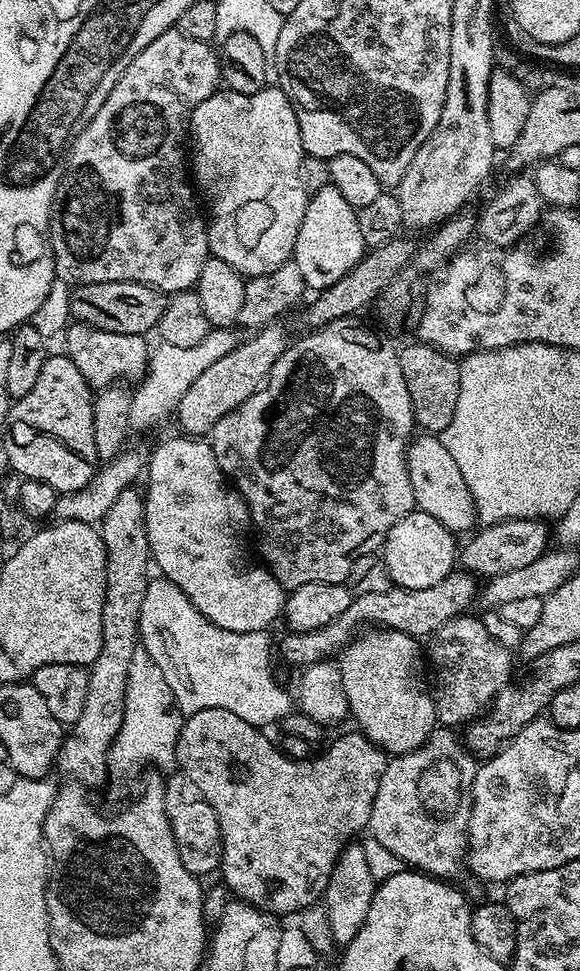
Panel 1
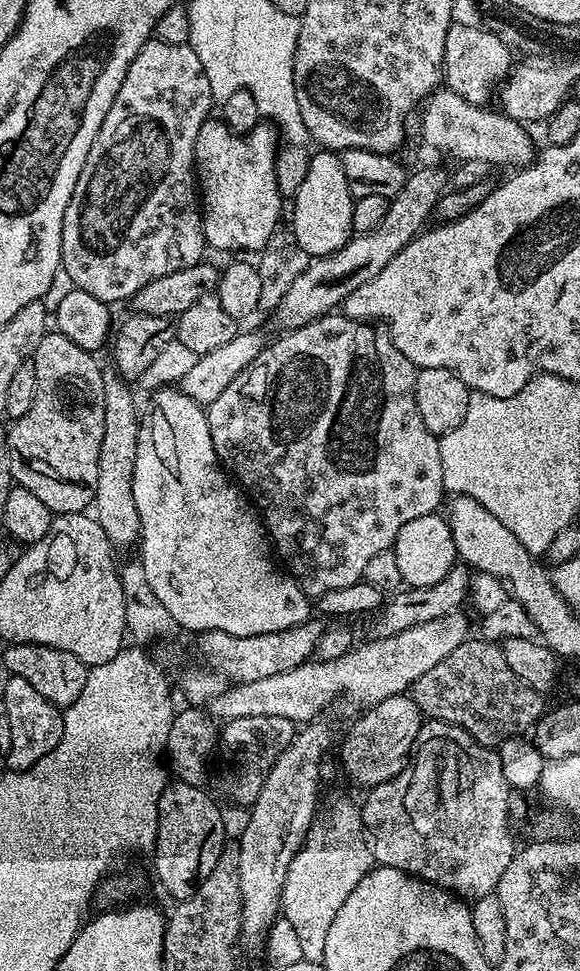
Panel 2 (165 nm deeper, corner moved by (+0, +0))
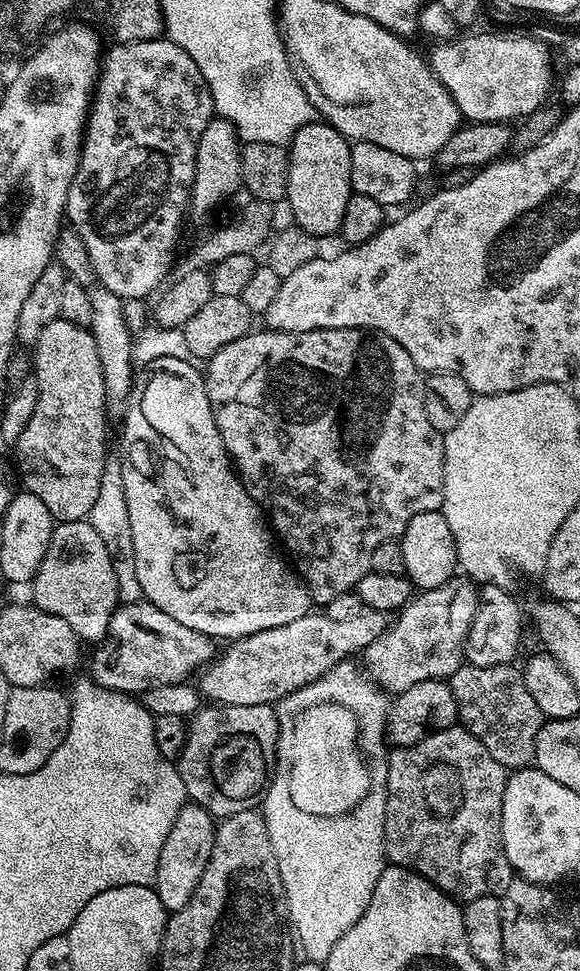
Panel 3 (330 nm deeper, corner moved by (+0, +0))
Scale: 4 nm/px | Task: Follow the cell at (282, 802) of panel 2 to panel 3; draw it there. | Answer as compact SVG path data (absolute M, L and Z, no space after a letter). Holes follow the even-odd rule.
M457 574L438 587L423 589L417 593L397 613L389 628L365 648L362 658L370 662L369 679L378 683L385 692L399 694L417 682L445 681L453 676L465 661L464 644L469 634L470 622L473 621L474 610L477 609L478 592L479 589L475 581L466 575Z

